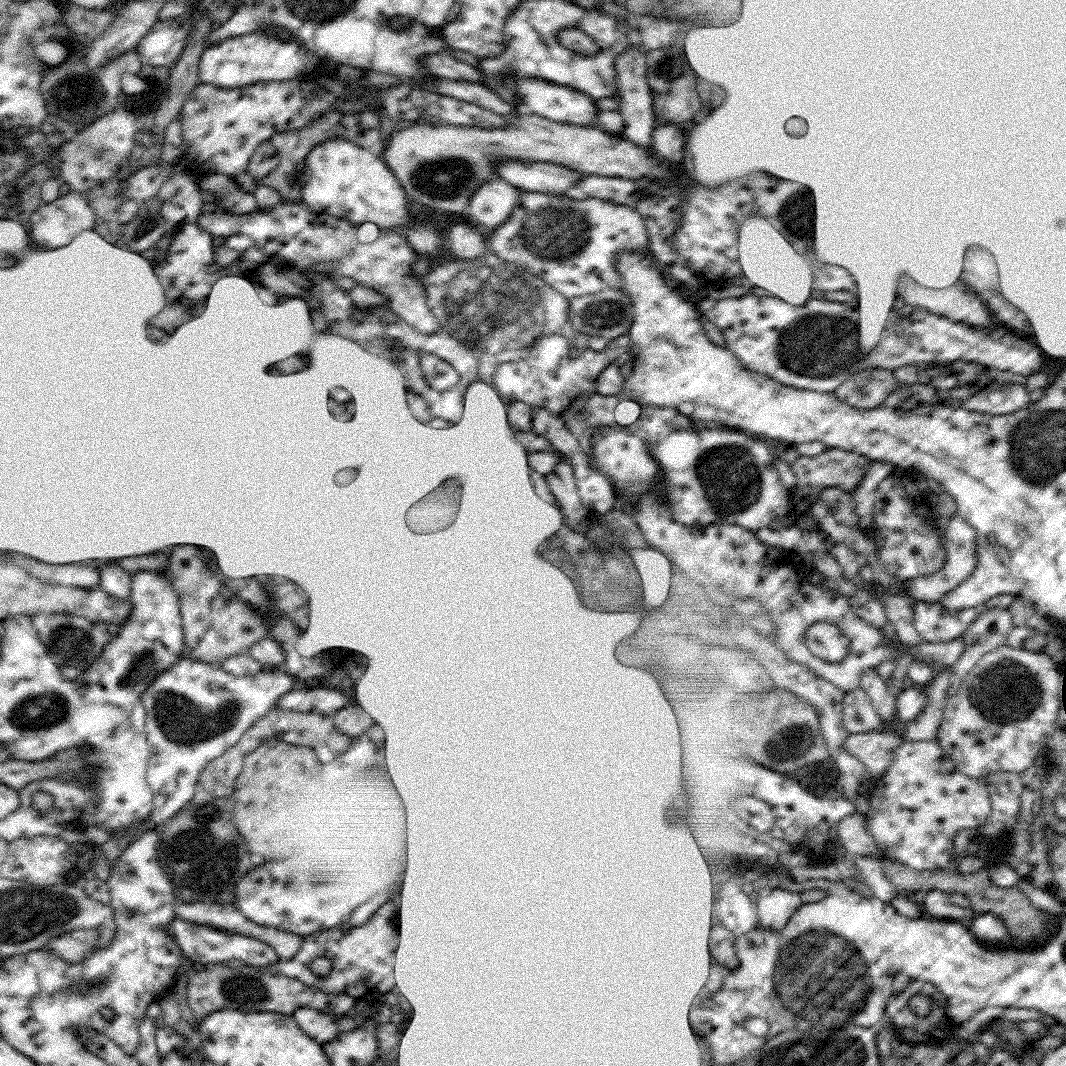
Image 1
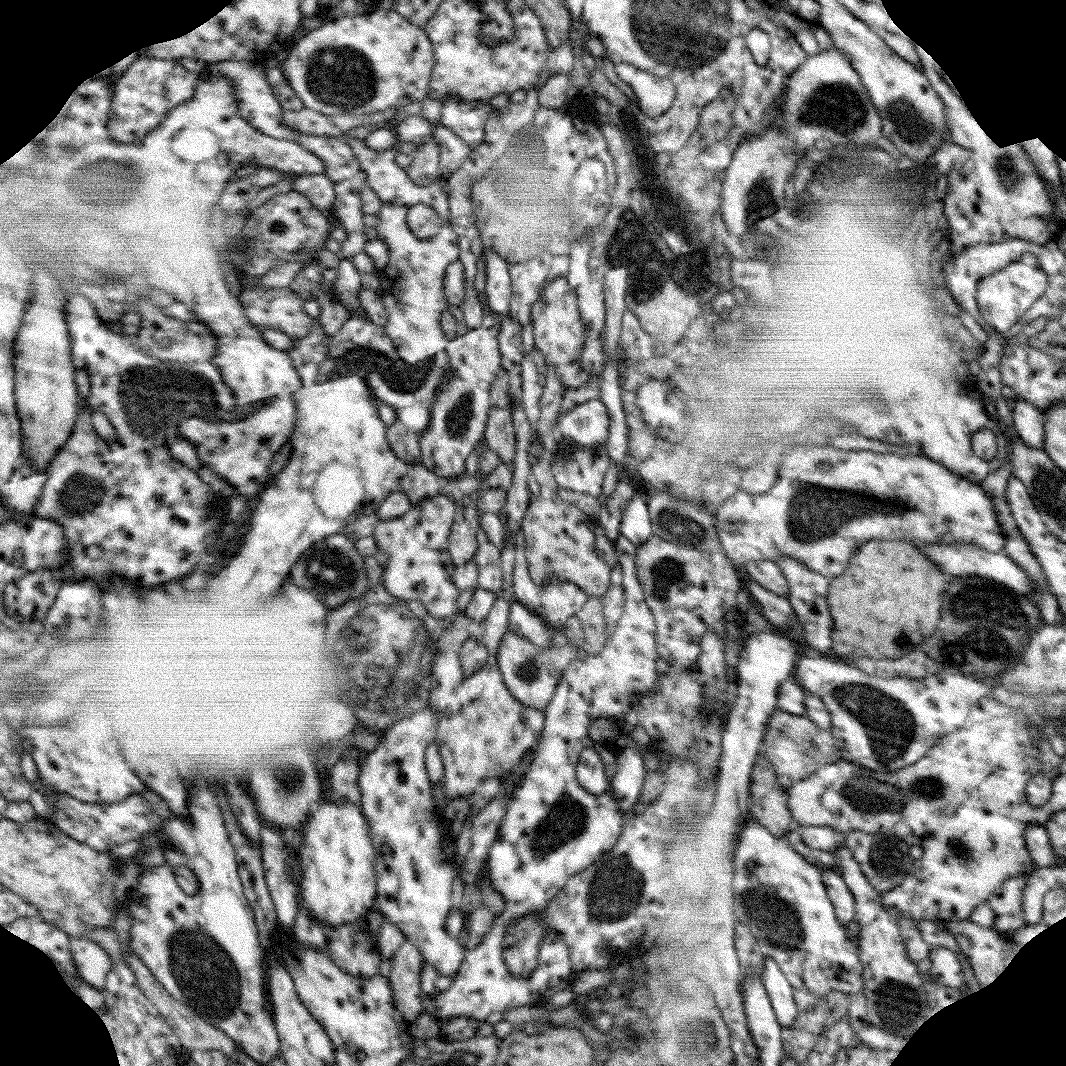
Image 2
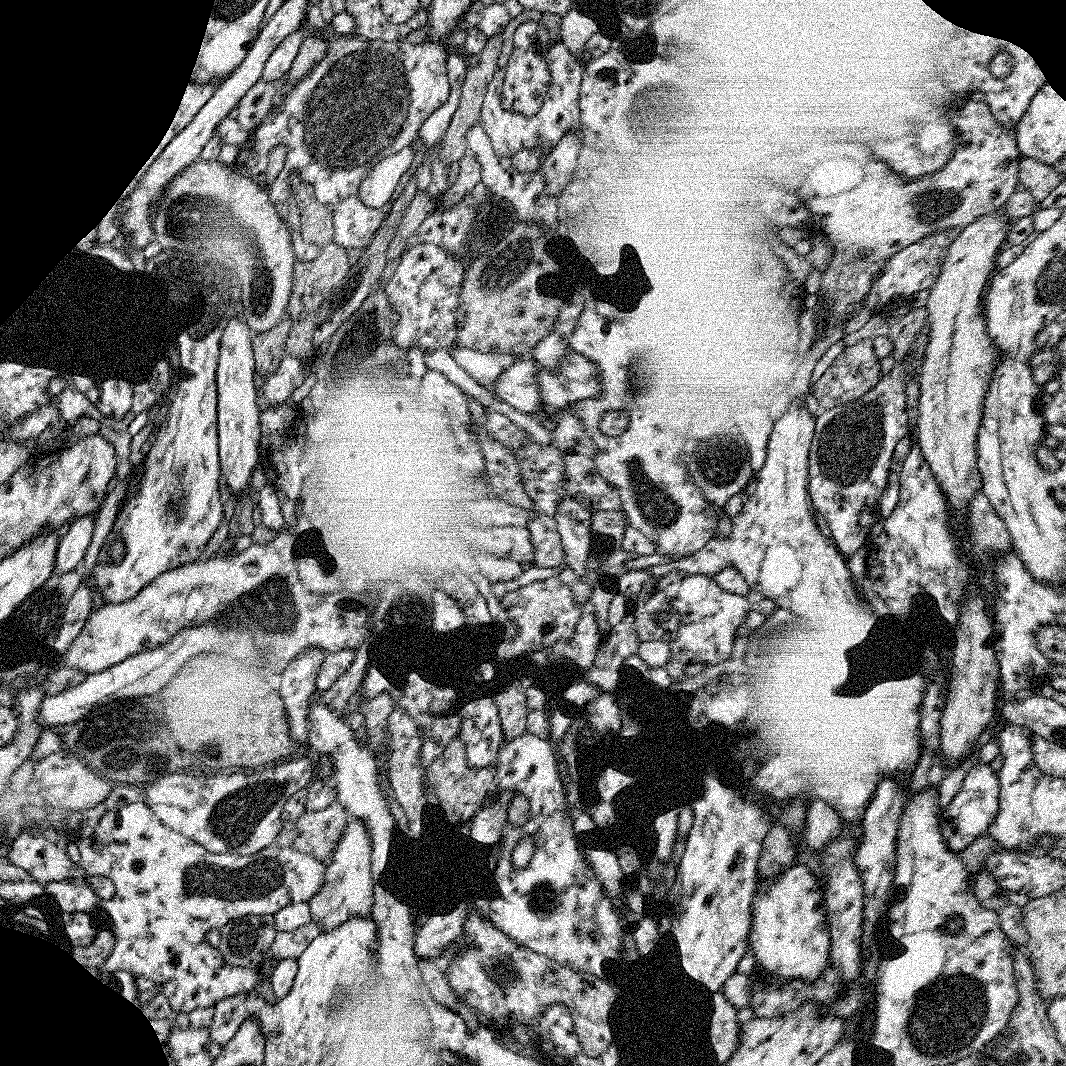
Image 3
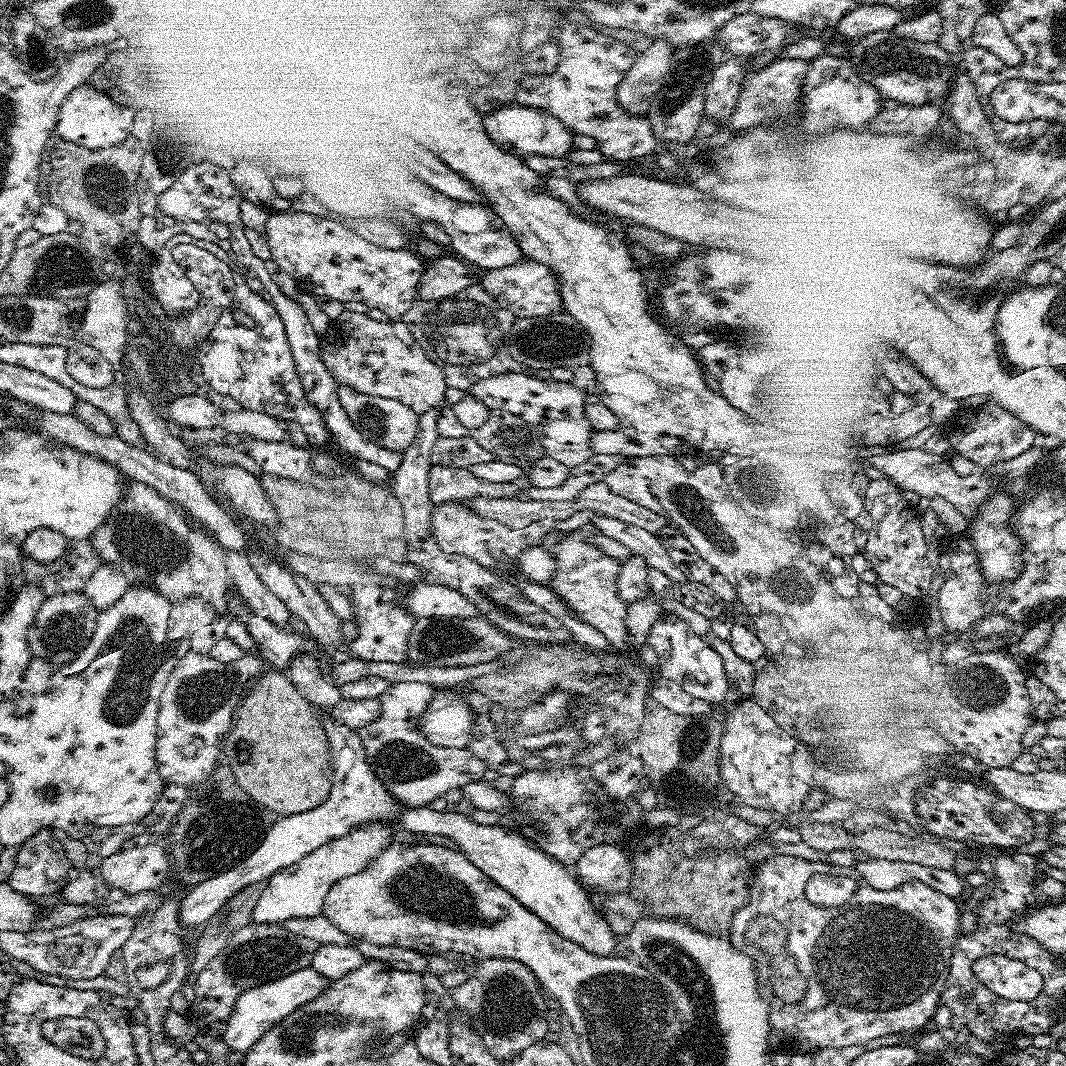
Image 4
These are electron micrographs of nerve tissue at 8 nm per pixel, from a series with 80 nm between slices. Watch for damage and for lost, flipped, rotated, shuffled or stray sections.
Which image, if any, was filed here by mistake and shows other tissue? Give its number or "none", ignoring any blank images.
none

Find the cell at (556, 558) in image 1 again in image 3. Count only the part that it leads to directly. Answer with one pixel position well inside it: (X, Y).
(496, 568)

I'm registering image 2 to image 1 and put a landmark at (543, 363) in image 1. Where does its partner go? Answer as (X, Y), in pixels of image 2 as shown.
(413, 578)

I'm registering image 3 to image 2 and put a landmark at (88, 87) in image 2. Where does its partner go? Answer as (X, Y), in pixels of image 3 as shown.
(973, 107)

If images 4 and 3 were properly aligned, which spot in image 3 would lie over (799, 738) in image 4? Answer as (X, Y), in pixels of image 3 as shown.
(472, 276)

